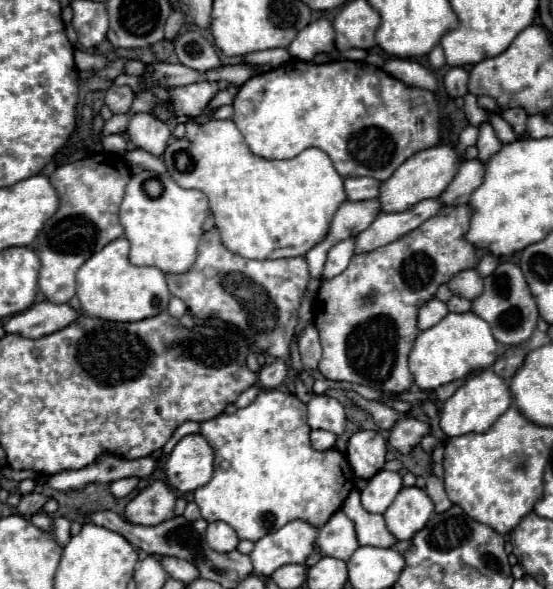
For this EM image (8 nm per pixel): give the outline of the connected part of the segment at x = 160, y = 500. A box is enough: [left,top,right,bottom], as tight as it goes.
[125,481,175,525]

